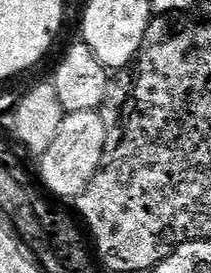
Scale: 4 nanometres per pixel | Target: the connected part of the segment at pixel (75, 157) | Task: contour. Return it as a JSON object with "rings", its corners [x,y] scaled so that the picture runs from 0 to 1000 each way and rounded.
{"rings":[[[355,407],[351,414],[313,414],[299,451],[280,465],[280,495],[261,495],[242,538],[223,538],[223,553],[190,564],[190,674],[256,725],[360,729],[379,722],[384,703],[422,681],[431,656],[450,656],[450,641],[469,626],[502,509],[507,480],[488,465],[474,410]]]}

